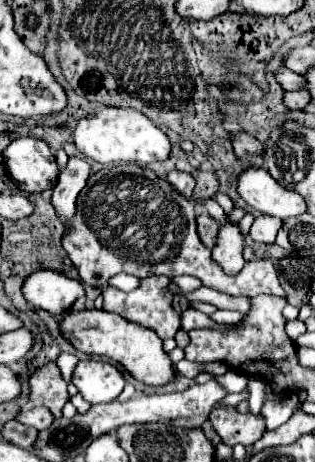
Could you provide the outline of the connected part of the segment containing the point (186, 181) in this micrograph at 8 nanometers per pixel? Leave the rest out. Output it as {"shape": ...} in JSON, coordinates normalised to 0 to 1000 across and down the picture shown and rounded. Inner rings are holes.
{"shape":[[[546,368],[546,372],[533,372],[533,377],[527,377],[527,390],[533,390],[571,420],[584,420],[590,429],[610,424],[616,403],[622,403],[622,390],[610,385],[610,377],[597,377],[597,372],[571,372],[571,368]]]}

